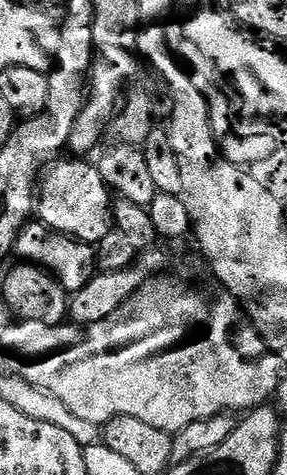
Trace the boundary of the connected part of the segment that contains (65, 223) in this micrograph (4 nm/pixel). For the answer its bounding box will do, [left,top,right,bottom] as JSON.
[35,159,114,246]

